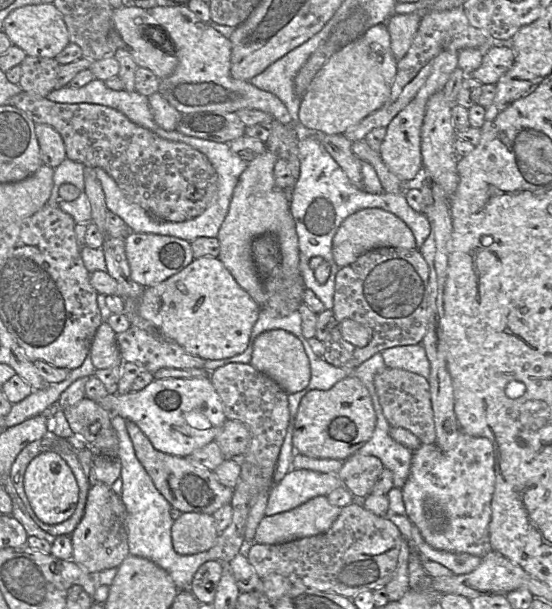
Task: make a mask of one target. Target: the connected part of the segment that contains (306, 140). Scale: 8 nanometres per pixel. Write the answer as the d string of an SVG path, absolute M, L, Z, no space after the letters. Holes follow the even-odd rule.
M301 131L298 142L298 157L300 161L300 176L293 187L290 210L296 226L300 251L300 271L306 289L310 289L322 301L325 309L333 308L335 277L340 267L332 255L333 237L341 223L351 214L365 208L380 208L399 217L412 231L416 248L425 242L430 234L430 224L425 214L413 210L407 203L404 194L371 194L355 187L341 167L330 156L320 142L310 133ZM320 256L330 264L328 280L321 284L317 282L314 271L309 267L309 259Z

